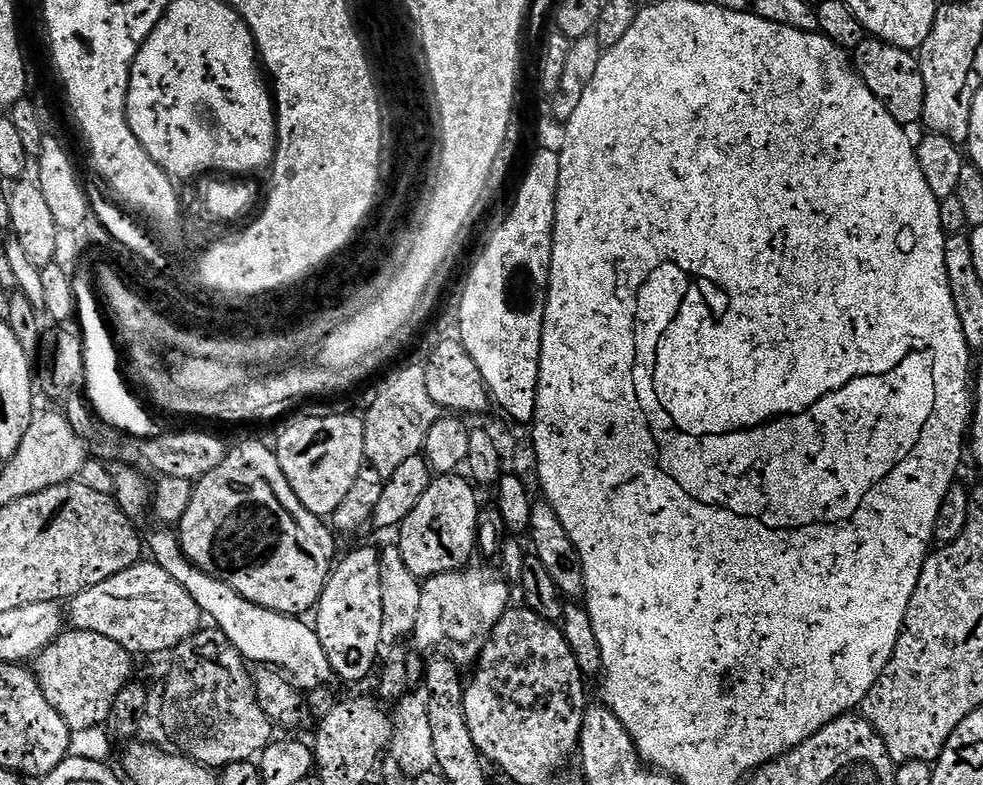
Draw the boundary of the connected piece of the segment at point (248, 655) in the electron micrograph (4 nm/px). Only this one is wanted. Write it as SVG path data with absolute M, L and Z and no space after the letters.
M208 574L199 608L205 617L210 616L214 620L241 659L246 658L244 660L250 664L267 664L280 669L301 693L310 694L330 676L333 677L329 653L323 648L313 627L308 622L302 622L303 619L254 604L238 595L228 583Z

